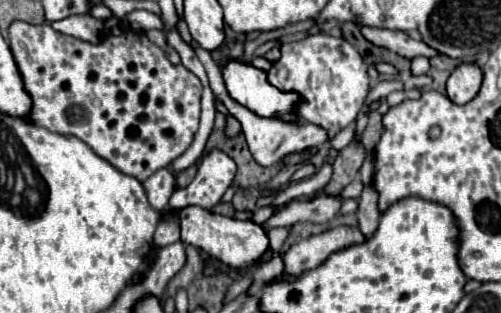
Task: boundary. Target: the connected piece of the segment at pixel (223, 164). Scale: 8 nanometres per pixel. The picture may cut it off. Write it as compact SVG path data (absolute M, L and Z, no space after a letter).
M221 150L209 152L199 162L193 182L173 192L169 206L173 210L185 206L201 206L205 210L211 210L215 204L219 204L221 196L231 186L235 170L237 170L235 162L225 152Z

